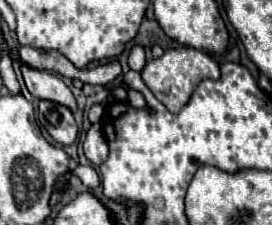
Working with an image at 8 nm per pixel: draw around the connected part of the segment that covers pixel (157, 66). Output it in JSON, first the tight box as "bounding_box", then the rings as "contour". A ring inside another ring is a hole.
{"bounding_box":[142,48,220,114],"contour":[[[168,48],[160,58],[152,58],[146,62],[146,66],[142,68],[142,80],[144,84],[152,90],[152,94],[174,114],[180,112],[186,104],[186,100],[190,98],[190,92],[198,86],[200,80],[204,78],[212,78],[216,80],[220,76],[218,64],[202,50],[196,48]]]}

